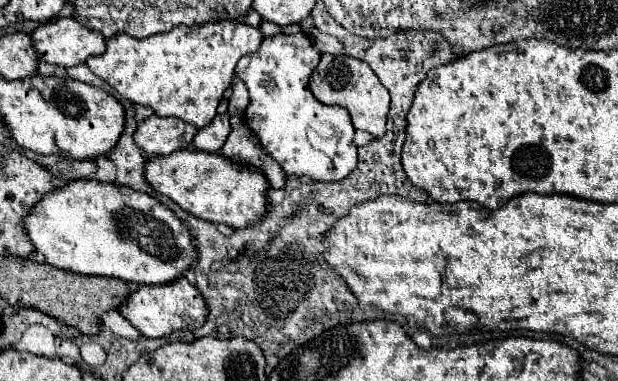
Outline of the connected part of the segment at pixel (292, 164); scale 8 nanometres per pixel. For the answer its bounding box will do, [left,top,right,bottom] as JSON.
[237,33,357,181]

